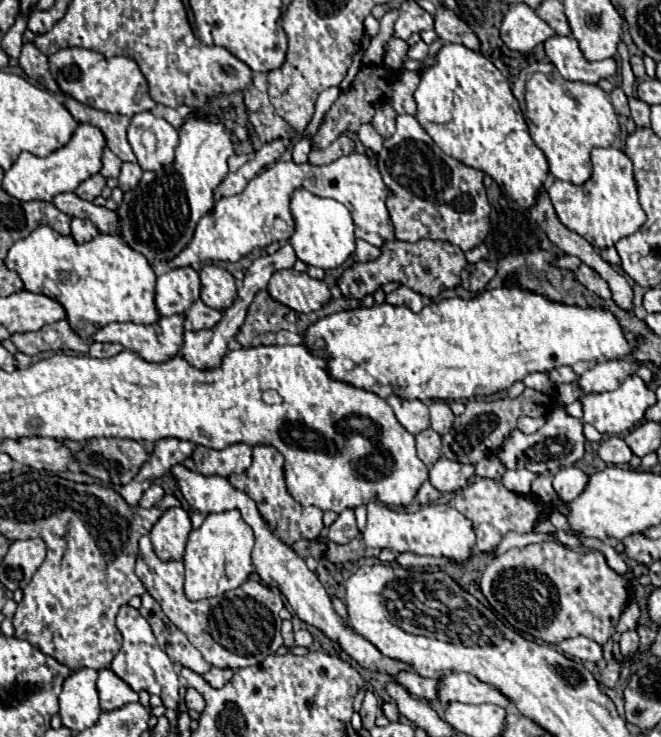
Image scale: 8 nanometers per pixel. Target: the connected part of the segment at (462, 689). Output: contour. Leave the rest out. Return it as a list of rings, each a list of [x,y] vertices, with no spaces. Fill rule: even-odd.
[[[453,673],[453,675],[441,677],[441,687],[439,687],[437,697],[443,705],[453,703],[453,701],[473,703],[473,705],[493,703],[503,709],[511,705],[509,699],[501,695],[501,691],[497,691],[495,687],[489,687],[489,683],[481,683],[477,677],[469,673]]]

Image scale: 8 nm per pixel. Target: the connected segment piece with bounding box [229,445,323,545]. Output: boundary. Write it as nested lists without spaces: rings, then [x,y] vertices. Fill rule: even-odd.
[[[255,445],[253,447],[253,463],[249,469],[245,469],[239,475],[229,475],[229,483],[247,493],[255,503],[261,513],[261,517],[267,521],[267,525],[275,531],[275,535],[283,543],[295,543],[299,539],[315,539],[319,537],[323,529],[323,511],[317,507],[303,507],[299,505],[285,483],[285,473],[283,473],[283,455],[271,447],[271,445]]]

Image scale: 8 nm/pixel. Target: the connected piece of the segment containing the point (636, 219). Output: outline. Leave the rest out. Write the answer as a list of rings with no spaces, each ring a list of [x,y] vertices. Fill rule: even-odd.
[[[595,147],[591,151],[593,175],[583,185],[555,181],[549,187],[551,203],[559,221],[587,239],[593,247],[613,247],[621,237],[635,233],[645,223],[645,211],[639,203],[639,187],[633,175],[631,159],[617,147]]]

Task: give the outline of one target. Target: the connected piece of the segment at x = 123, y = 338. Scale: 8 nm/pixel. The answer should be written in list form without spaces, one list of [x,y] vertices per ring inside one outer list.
[[[171,315],[171,317],[161,317],[157,323],[153,325],[137,325],[137,323],[109,323],[105,327],[101,327],[95,335],[91,335],[87,339],[87,343],[121,343],[125,349],[135,351],[139,357],[143,357],[145,361],[153,361],[153,363],[161,363],[171,359],[173,355],[179,353],[179,347],[183,345],[183,321],[185,315]]]

